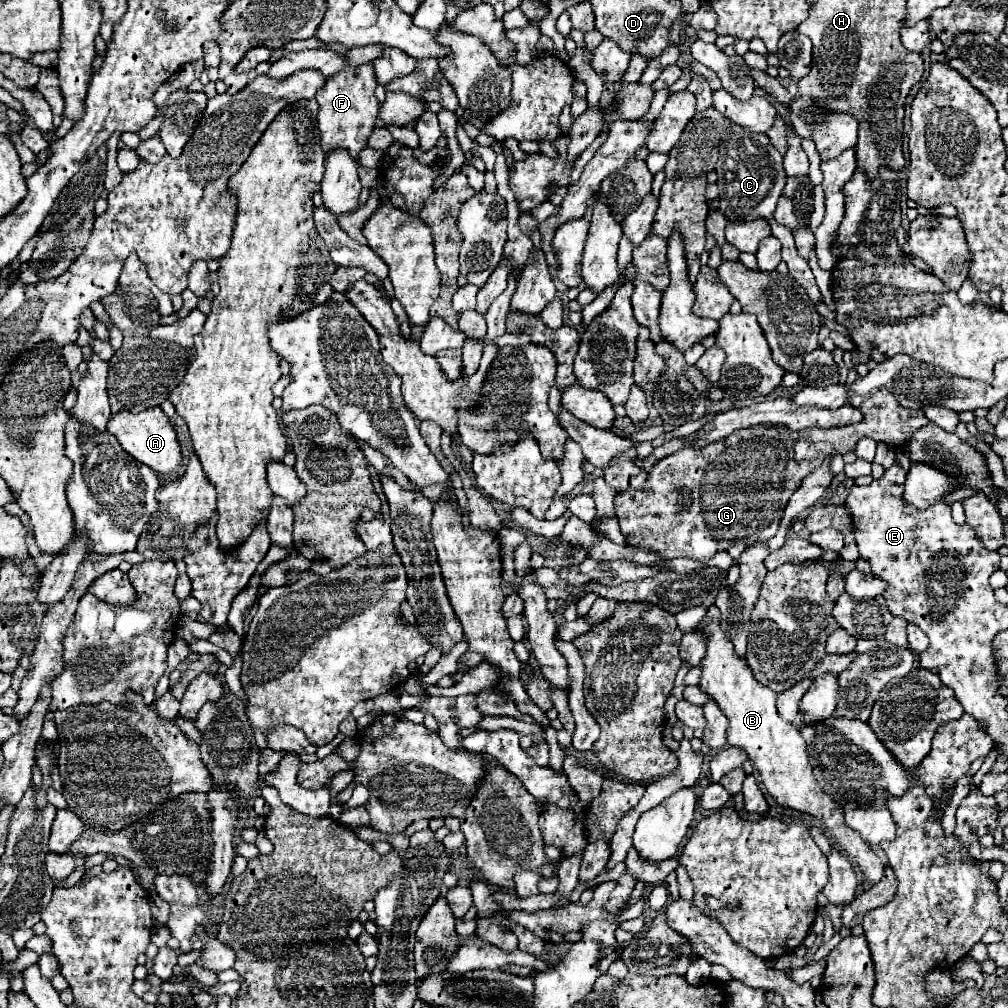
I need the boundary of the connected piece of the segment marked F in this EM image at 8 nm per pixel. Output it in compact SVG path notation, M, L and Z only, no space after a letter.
M344 66L344 70L336 72L326 84L318 90L316 102L320 106L318 112L318 132L320 132L320 146L328 156L332 150L348 150L348 154L358 160L358 154L368 146L368 138L376 126L378 118L378 100L374 96L376 76L374 66Z

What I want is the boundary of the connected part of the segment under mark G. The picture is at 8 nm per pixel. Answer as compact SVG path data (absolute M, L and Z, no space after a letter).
M878 390L866 398L860 406L864 420L856 426L844 428L812 428L812 430L790 430L786 426L752 426L746 430L732 432L726 440L712 442L704 450L684 448L664 460L660 460L648 476L644 488L628 488L626 492L616 494L614 506L620 522L620 530L626 542L638 548L650 548L660 556L672 558L692 558L706 562L716 552L728 550L744 538L744 544L756 544L772 538L780 526L780 518L788 498L796 492L802 478L818 468L828 454L848 454L854 452L860 438L872 438L884 442L890 448L900 448L910 442L912 434L928 424L924 410L902 408L888 390Z

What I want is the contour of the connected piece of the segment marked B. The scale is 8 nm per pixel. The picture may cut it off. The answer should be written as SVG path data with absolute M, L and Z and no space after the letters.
M702 618L700 624L698 624L698 630L708 640L706 642L706 654L700 662L702 674L700 674L698 688L702 692L706 692L712 700L716 700L716 704L720 706L724 716L730 720L728 744L746 750L750 762L754 764L754 768L760 774L762 784L766 786L770 796L780 806L800 810L800 812L806 812L806 814L818 818L822 822L822 828L826 832L830 830L830 836L840 846L840 850L844 850L844 854L860 868L862 876L870 884L880 882L882 876L884 876L884 864L872 852L872 848L866 842L862 842L860 834L856 834L856 830L852 830L844 822L842 806L838 806L818 786L818 782L812 774L812 766L808 762L808 750L806 750L804 738L800 736L800 730L792 722L782 720L780 714L776 712L776 696L778 694L772 692L770 688L762 686L754 678L754 674L746 666L746 662L734 652L734 646L726 638L726 634L722 632L718 620Z

